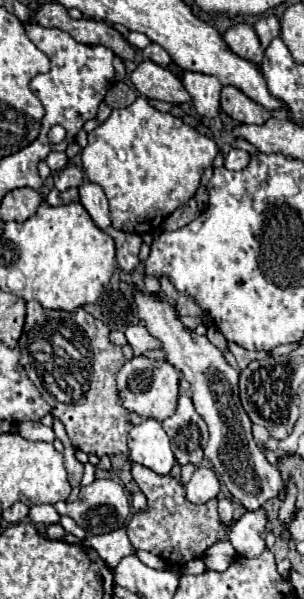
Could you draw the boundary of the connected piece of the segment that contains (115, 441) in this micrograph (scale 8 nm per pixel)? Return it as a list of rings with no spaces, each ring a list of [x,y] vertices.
[[[38,302],[26,304],[26,324],[20,336],[20,364],[28,378],[38,382],[38,390],[52,406],[52,416],[58,418],[72,446],[86,454],[112,456],[128,452],[126,436],[142,418],[128,412],[116,392],[116,374],[124,366],[122,348],[108,340],[110,328],[88,314],[84,308],[72,312],[46,310]]]

